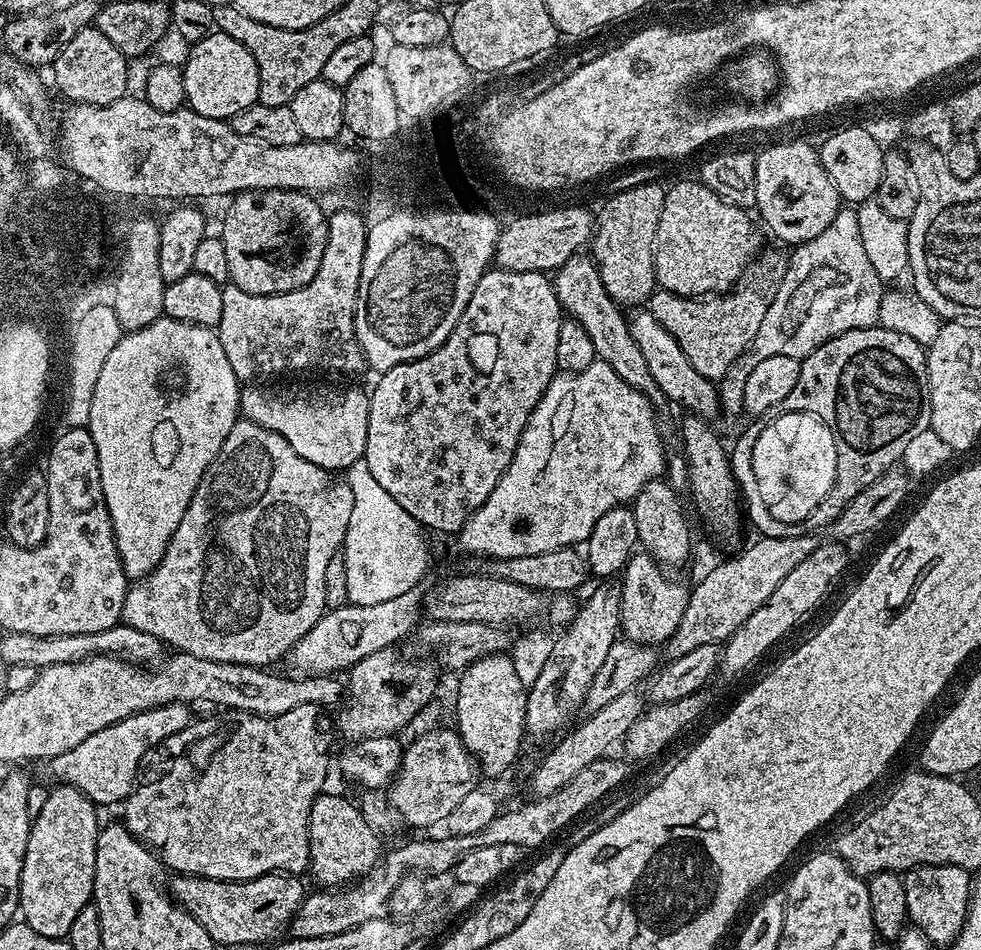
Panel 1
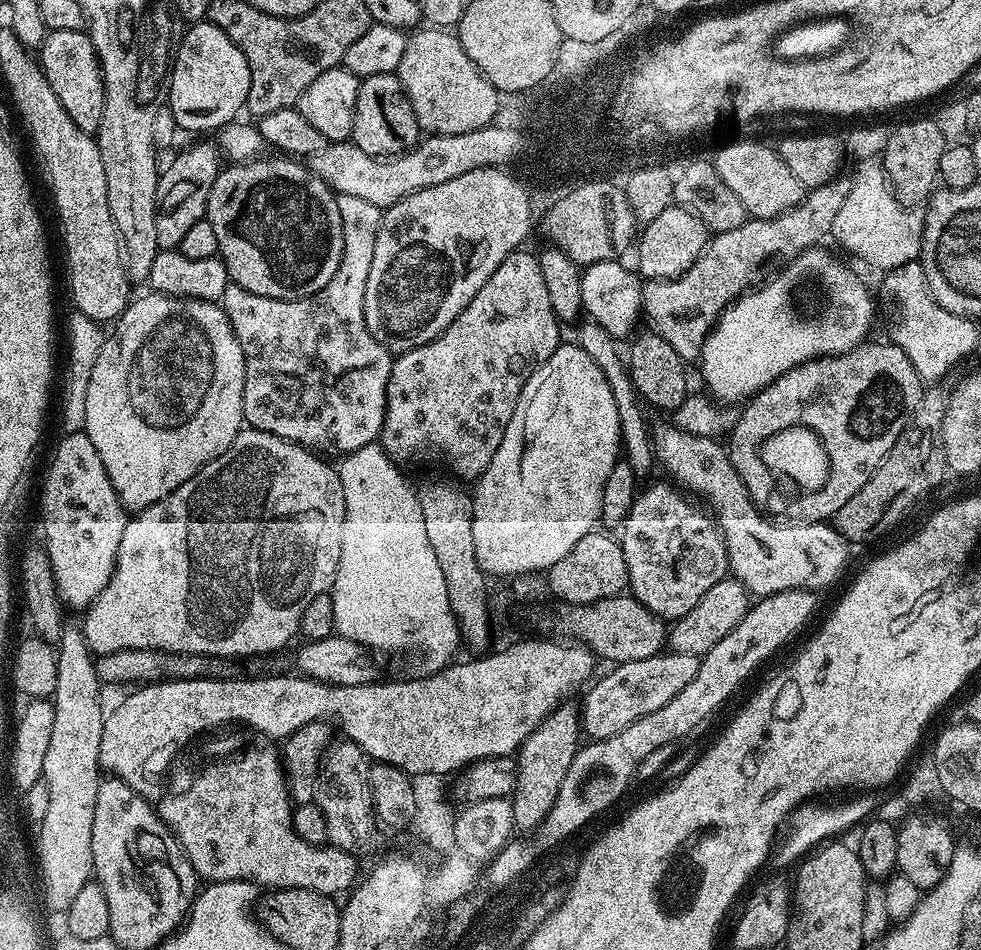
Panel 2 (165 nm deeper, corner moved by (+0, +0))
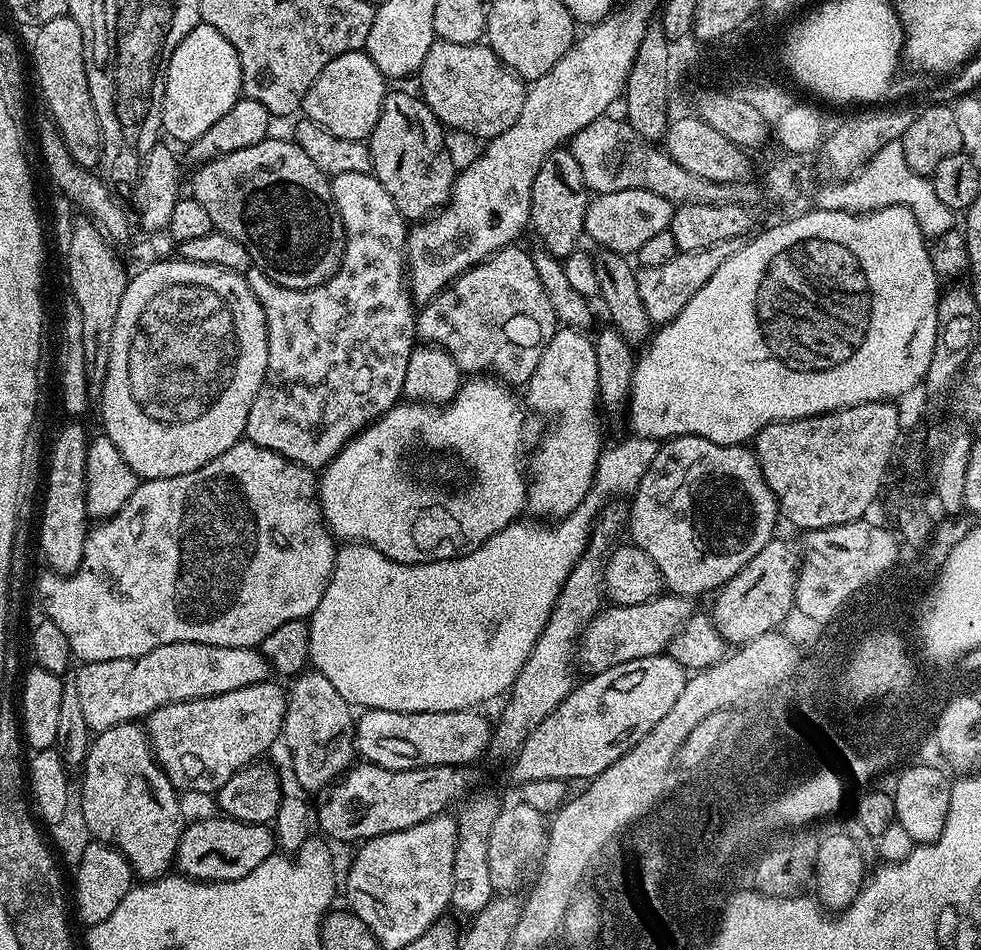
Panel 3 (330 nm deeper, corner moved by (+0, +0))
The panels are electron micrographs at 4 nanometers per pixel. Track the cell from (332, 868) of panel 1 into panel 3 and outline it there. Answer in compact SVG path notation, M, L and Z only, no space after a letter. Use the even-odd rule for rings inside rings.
M196 820L180 833L174 861L179 875L189 880L217 880L226 882L234 878L246 878L266 858L277 851L276 833L267 824L247 824L241 820Z

